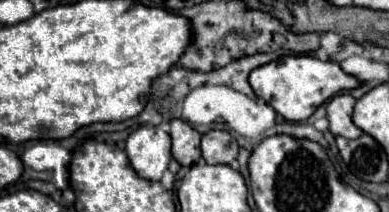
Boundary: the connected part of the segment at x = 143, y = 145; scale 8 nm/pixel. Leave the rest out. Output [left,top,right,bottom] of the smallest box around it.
[125,125,171,181]

